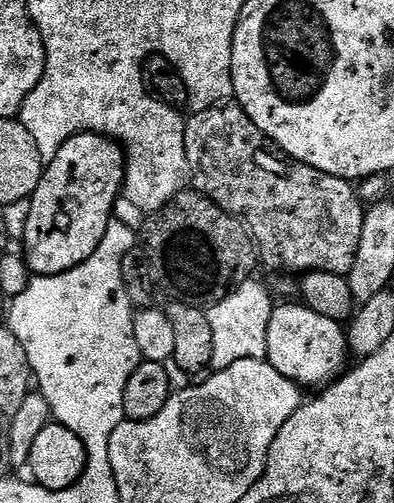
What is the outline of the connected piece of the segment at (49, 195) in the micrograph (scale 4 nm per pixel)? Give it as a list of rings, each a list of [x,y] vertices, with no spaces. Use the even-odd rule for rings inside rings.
[[[81,132],[63,142],[63,146],[59,146],[59,154],[55,154],[53,161],[44,165],[39,186],[28,199],[31,214],[23,239],[23,255],[30,273],[33,276],[54,276],[87,262],[87,258],[95,254],[99,242],[103,242],[109,221],[114,219],[113,207],[117,204],[117,196],[119,200],[122,195],[124,183],[125,150],[117,141],[110,140],[105,134]]]

